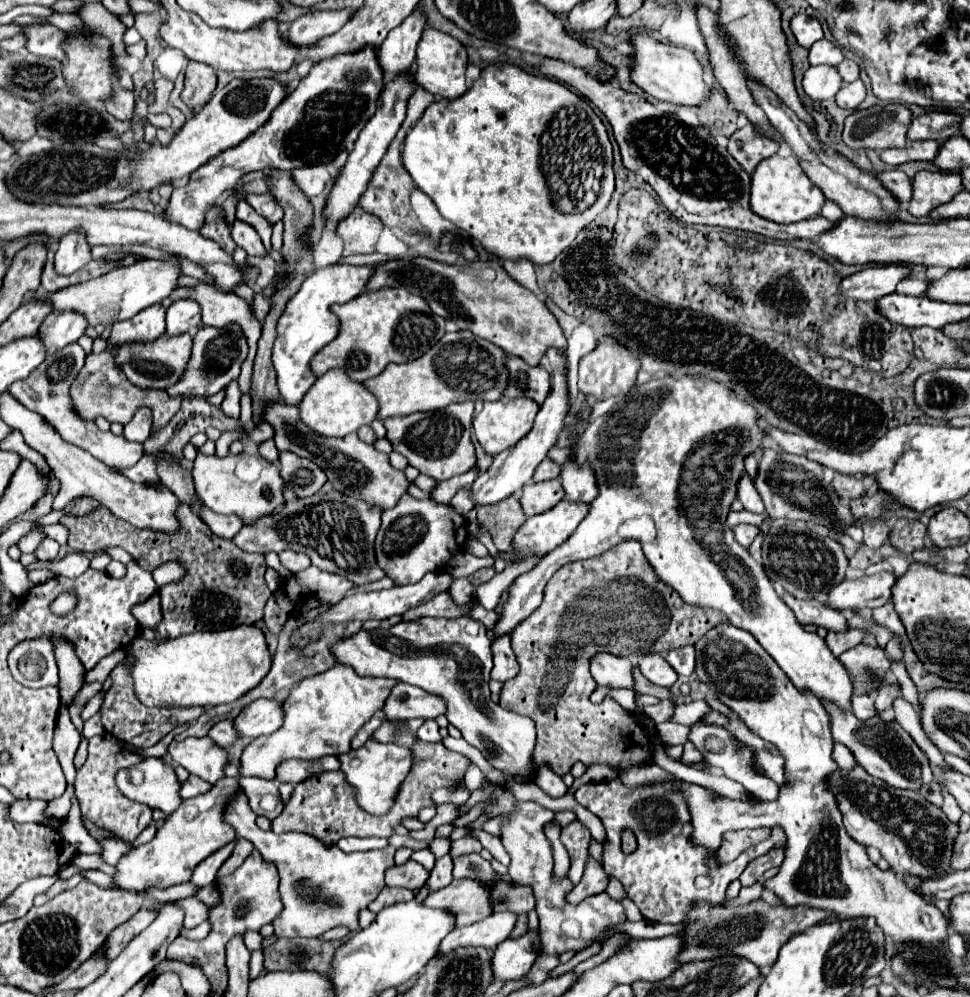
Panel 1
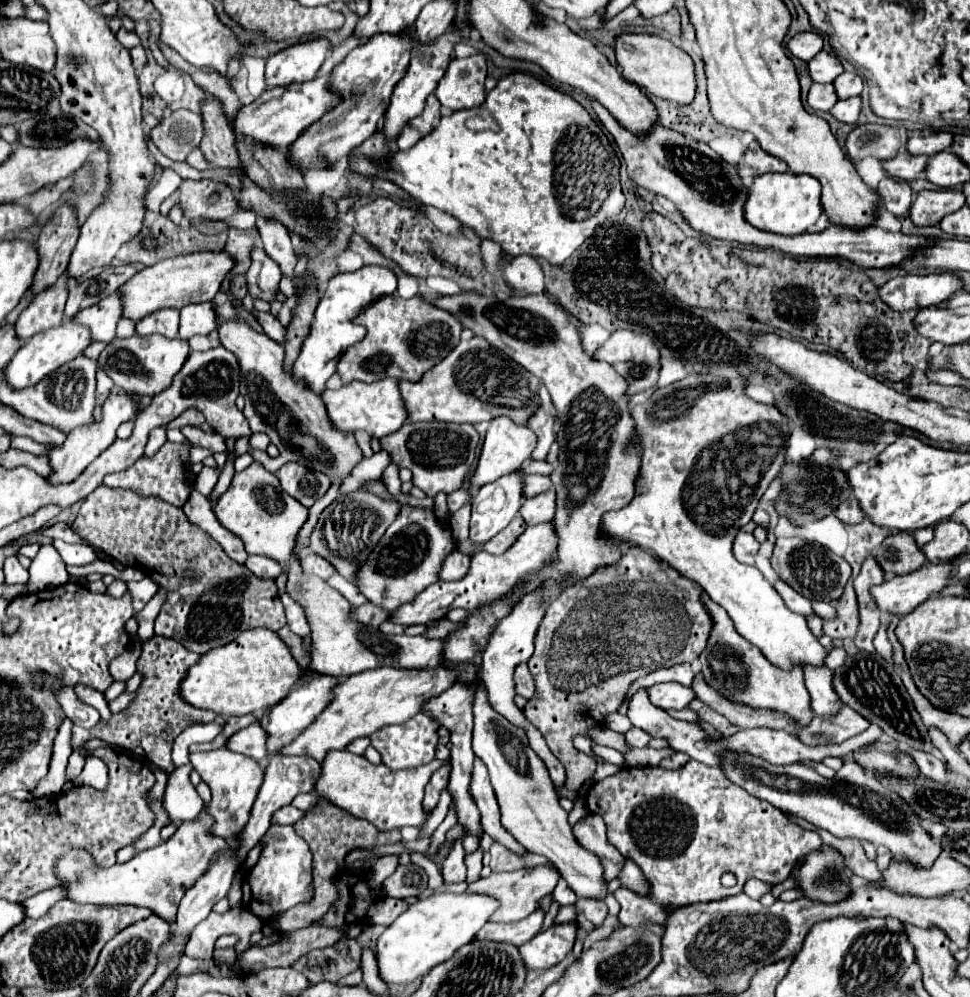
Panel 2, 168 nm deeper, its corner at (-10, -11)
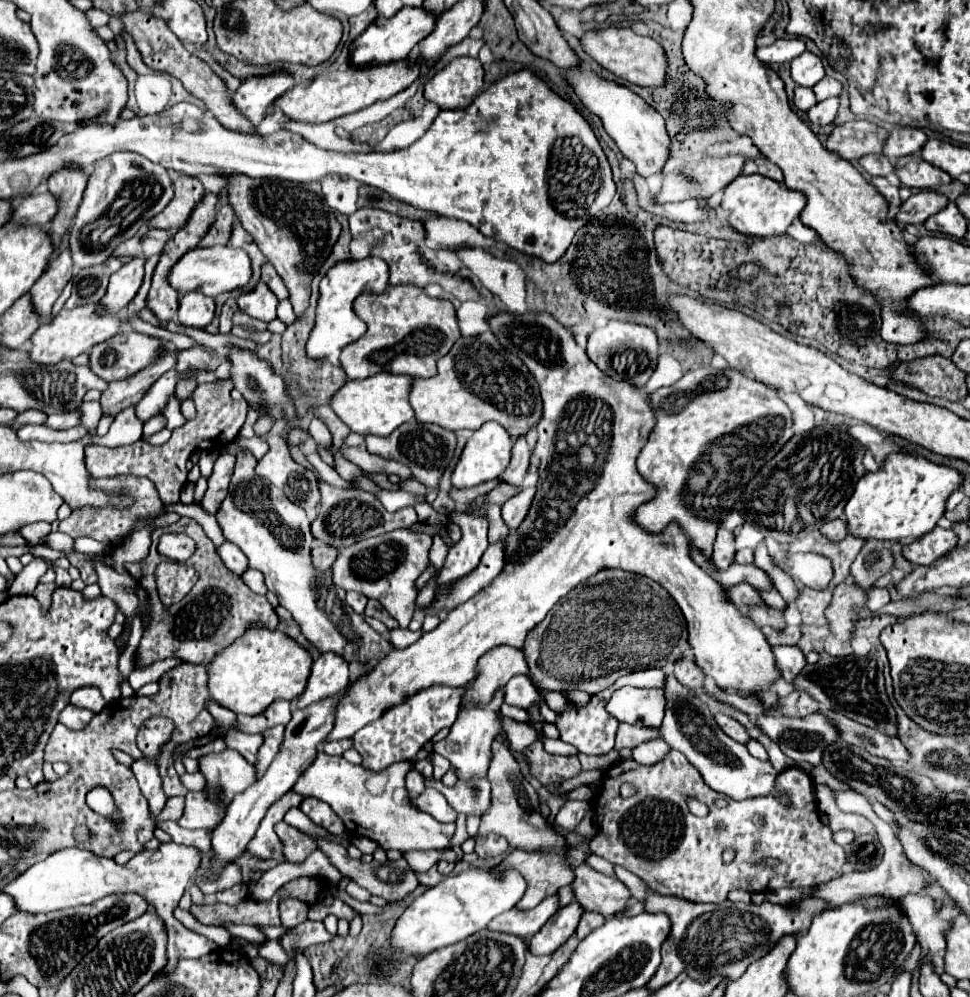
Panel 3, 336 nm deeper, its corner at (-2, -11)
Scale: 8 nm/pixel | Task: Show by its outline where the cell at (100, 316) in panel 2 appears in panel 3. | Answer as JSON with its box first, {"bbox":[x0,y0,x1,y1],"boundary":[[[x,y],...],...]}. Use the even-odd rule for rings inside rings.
{"bbox":[98,259,144,315],"boundary":[[[132,259],[130,263],[122,265],[120,271],[116,271],[110,277],[110,285],[106,289],[106,295],[98,301],[98,307],[108,311],[110,315],[118,315],[138,293],[142,279],[144,279],[142,259]]]}

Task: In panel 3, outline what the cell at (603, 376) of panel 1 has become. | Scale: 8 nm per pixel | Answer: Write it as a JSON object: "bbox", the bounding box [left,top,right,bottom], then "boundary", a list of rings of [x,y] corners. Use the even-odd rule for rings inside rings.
{"bbox":[586,321,658,387],"boundary":[[[610,321],[606,327],[594,329],[588,337],[586,353],[598,365],[600,371],[610,375],[612,379],[628,381],[634,387],[644,387],[656,369],[658,339],[650,327],[626,323],[626,321]]]}

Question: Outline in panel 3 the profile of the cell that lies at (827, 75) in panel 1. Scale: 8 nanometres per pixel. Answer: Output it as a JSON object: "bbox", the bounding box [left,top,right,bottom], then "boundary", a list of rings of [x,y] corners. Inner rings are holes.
{"bbox":[794,87,818,111],"boundary":[[[796,87],[796,95],[794,95],[794,105],[800,109],[800,111],[808,111],[810,107],[814,107],[818,101],[816,101],[816,95],[812,89],[808,87]]]}

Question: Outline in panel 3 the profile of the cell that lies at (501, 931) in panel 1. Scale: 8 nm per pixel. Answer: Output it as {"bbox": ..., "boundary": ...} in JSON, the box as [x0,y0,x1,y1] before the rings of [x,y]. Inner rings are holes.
{"bbox":[488,895,558,939],"boundary":[[[552,895],[552,897],[546,897],[538,907],[530,911],[510,909],[494,917],[488,923],[488,929],[508,933],[508,935],[518,935],[522,939],[530,939],[544,927],[544,923],[556,913],[556,909],[558,909],[558,895]]]}

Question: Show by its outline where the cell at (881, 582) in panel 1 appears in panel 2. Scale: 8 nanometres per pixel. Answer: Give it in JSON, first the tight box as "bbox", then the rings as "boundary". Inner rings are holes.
{"bbox":[872,563,952,615],"boundary":[[[952,563],[922,565],[908,575],[896,575],[894,579],[872,587],[872,595],[878,607],[886,613],[908,615],[928,597],[940,593],[952,579]]]}

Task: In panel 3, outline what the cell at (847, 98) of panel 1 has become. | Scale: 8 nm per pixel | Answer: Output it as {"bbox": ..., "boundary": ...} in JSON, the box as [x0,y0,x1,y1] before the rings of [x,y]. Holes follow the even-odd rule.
{"bbox":[808,97,840,125],"boundary":[[[838,97],[820,101],[820,103],[816,103],[816,105],[808,111],[808,119],[810,119],[812,123],[818,123],[818,125],[828,125],[828,123],[832,123],[832,121],[836,119],[838,107],[840,107],[840,99],[838,99]]]}

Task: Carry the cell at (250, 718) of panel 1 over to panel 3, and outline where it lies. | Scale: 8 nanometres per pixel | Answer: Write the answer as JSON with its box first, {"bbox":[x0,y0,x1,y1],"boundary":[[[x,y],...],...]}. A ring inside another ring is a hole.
{"bbox":[294,653,348,709],"boundary":[[[322,653],[314,663],[308,677],[308,685],[300,697],[296,697],[294,707],[304,709],[312,703],[324,701],[338,695],[348,687],[348,663],[334,653]]]}

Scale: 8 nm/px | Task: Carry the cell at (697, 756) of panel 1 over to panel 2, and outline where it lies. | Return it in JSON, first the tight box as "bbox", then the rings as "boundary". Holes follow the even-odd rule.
{"bbox":[604,713,634,754],"boundary":[[[611,713],[607,716],[604,725],[622,734],[622,754],[629,752],[630,748],[625,741],[625,733],[634,726],[630,723],[628,717],[626,715],[620,715],[619,713]]]}

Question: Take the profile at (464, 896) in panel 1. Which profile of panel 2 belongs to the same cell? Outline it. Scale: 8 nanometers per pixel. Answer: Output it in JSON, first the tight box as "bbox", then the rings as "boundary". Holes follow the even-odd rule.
{"bbox":[468,865,560,923],"boundary":[[[540,865],[540,867],[532,867],[532,869],[518,869],[518,871],[512,871],[512,873],[492,873],[486,879],[478,879],[478,881],[470,883],[468,891],[492,895],[494,899],[498,899],[500,909],[492,915],[492,921],[512,923],[512,921],[520,921],[520,919],[528,917],[534,909],[538,909],[542,897],[546,897],[554,891],[558,879],[560,879],[560,873],[554,867]]]}

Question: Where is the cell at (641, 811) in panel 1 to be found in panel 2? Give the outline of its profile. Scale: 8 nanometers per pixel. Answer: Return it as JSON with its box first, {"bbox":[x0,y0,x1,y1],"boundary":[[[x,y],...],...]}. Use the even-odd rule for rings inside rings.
{"bbox":[586,759,822,927],"boundary":[[[694,759],[674,771],[666,771],[662,767],[622,769],[616,775],[594,783],[586,795],[586,805],[590,813],[604,817],[608,843],[614,845],[624,857],[632,859],[652,885],[652,897],[636,895],[626,887],[614,891],[614,897],[622,905],[618,919],[622,925],[632,927],[640,927],[644,921],[666,925],[664,919],[668,909],[738,895],[742,893],[744,883],[752,877],[776,885],[792,873],[800,859],[822,847],[816,831],[802,829],[778,807],[752,797],[742,787],[730,783],[718,767],[708,767]],[[720,811],[724,813],[724,821],[716,819]],[[724,871],[732,871],[738,877],[738,883],[732,889],[720,883]]]}

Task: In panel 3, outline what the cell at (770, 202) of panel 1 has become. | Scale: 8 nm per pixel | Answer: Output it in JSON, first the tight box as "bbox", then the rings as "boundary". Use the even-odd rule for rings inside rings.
{"bbox":[722,175,806,237],"boundary":[[[740,175],[736,177],[724,193],[722,209],[730,213],[730,225],[740,233],[754,237],[784,235],[794,219],[800,217],[806,207],[806,195],[802,191],[790,191],[782,183],[764,175]]]}

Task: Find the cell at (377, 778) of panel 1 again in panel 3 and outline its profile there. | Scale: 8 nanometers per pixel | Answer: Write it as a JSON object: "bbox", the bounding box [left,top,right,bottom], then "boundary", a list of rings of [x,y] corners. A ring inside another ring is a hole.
{"bbox":[294,751,454,851],"boundary":[[[318,751],[316,759],[310,763],[310,767],[298,777],[298,781],[294,783],[294,791],[304,795],[304,797],[316,797],[322,799],[324,803],[328,803],[344,821],[348,833],[352,835],[362,835],[368,839],[374,839],[376,843],[380,843],[384,849],[398,849],[398,851],[414,851],[414,849],[444,849],[450,845],[450,837],[454,835],[454,823],[440,823],[436,821],[432,815],[420,811],[416,805],[412,805],[410,797],[408,797],[408,789],[406,789],[406,775],[412,769],[410,761],[402,761],[402,763],[392,763],[386,773],[388,773],[388,785],[386,791],[382,795],[370,795],[364,787],[366,781],[366,769],[362,765],[352,765],[348,763],[344,757],[332,757],[324,751]]]}

